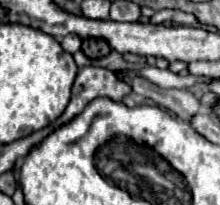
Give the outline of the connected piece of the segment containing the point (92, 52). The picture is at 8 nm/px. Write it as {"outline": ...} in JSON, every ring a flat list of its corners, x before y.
{"outline":[[86,38,82,40,82,52,88,56,88,58,102,58,110,52,110,46,106,40,100,40,100,38]]}

